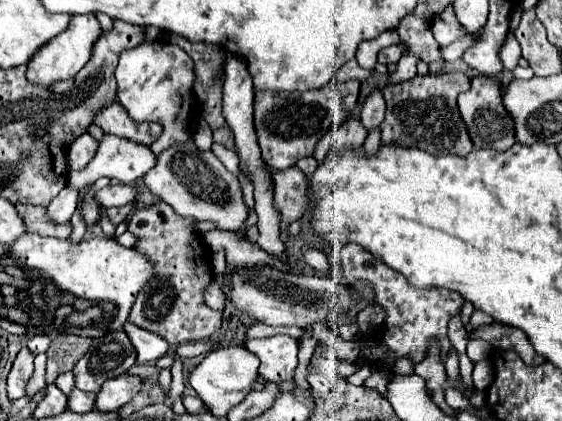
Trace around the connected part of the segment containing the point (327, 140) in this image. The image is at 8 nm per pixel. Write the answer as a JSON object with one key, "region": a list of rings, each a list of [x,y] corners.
{"region":[[[356,115],[348,117],[340,127],[330,127],[328,133],[320,137],[320,143],[316,145],[314,159],[322,161],[330,149],[334,151],[344,151],[344,147],[362,147],[368,131],[360,123]]]}

